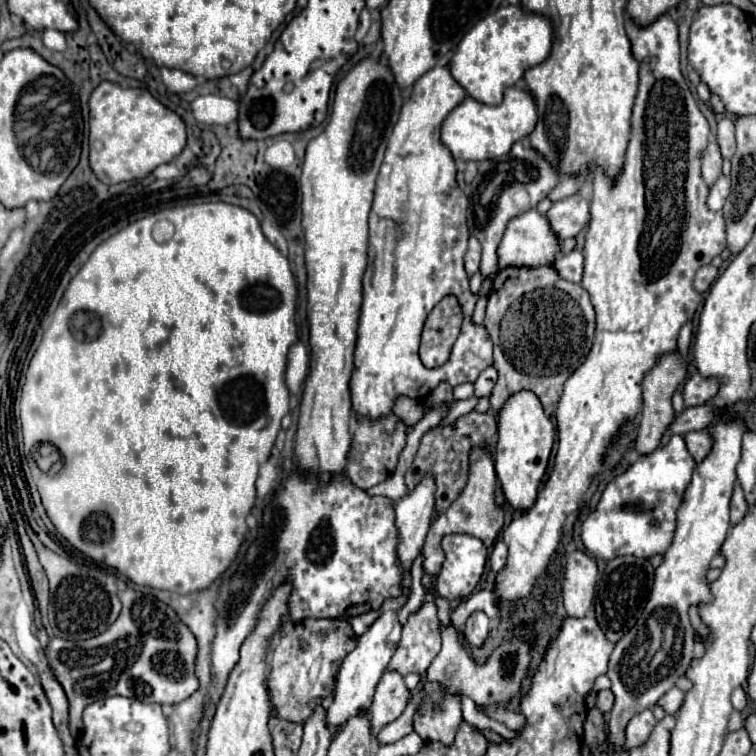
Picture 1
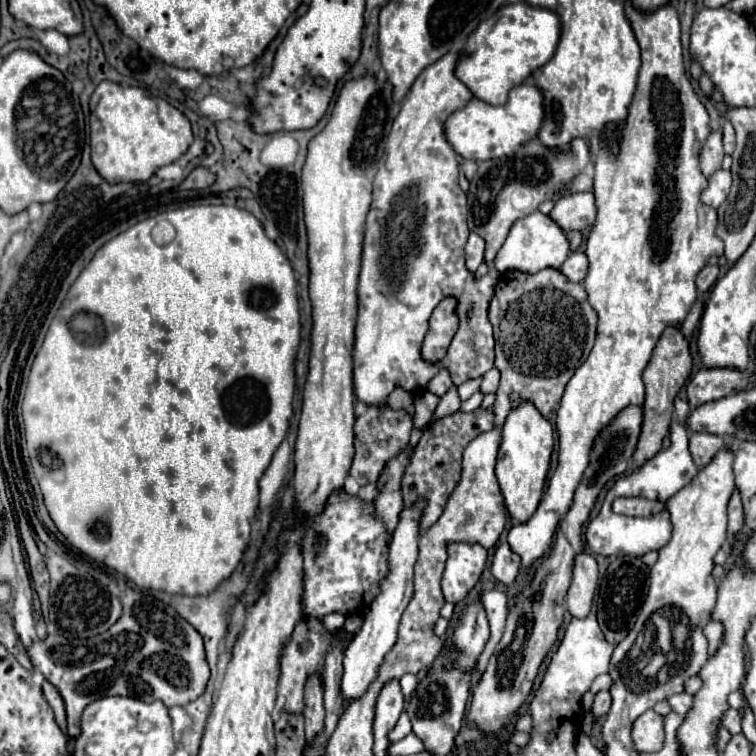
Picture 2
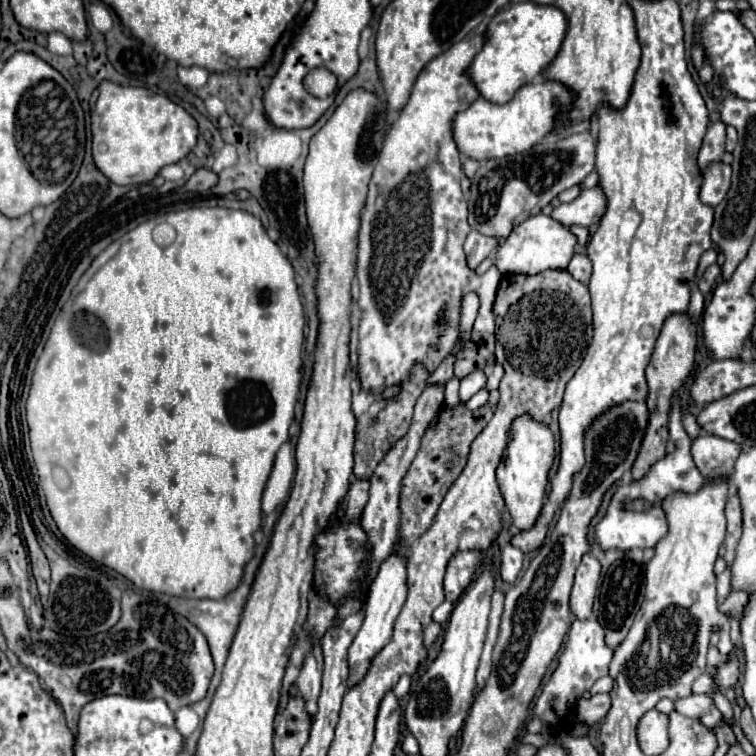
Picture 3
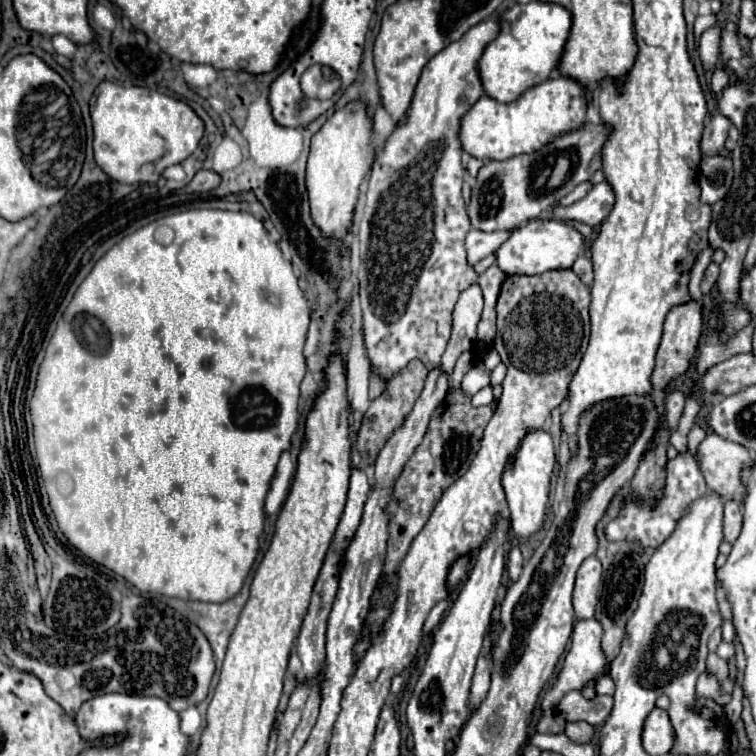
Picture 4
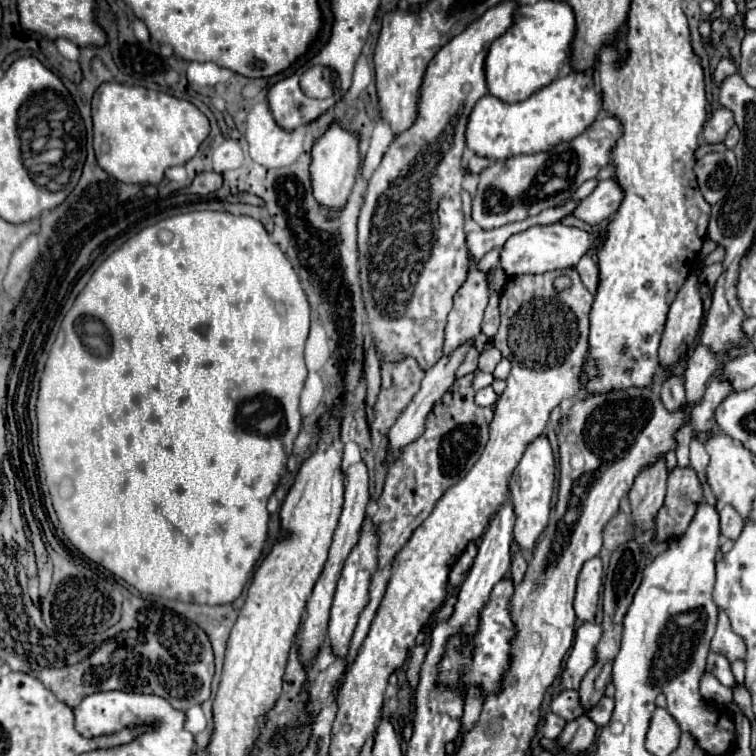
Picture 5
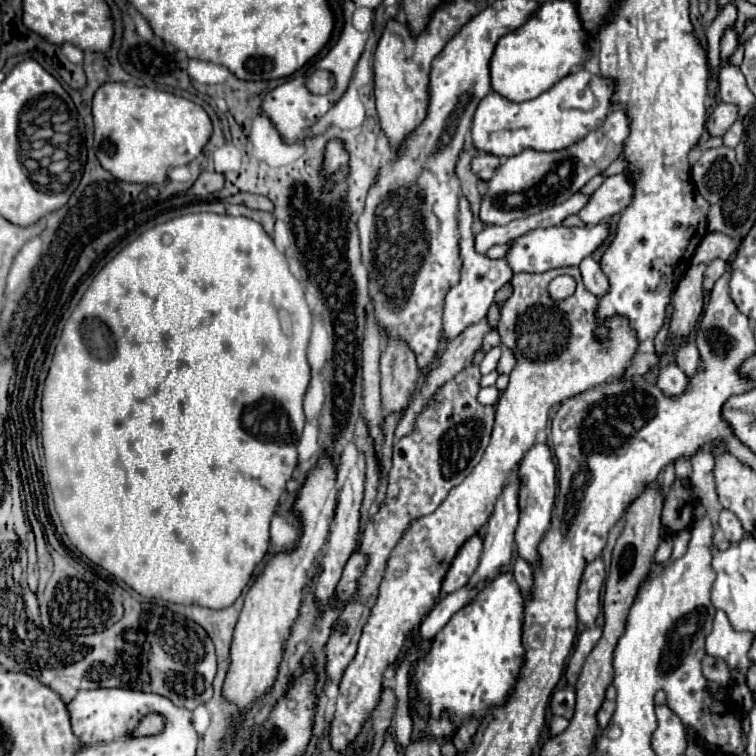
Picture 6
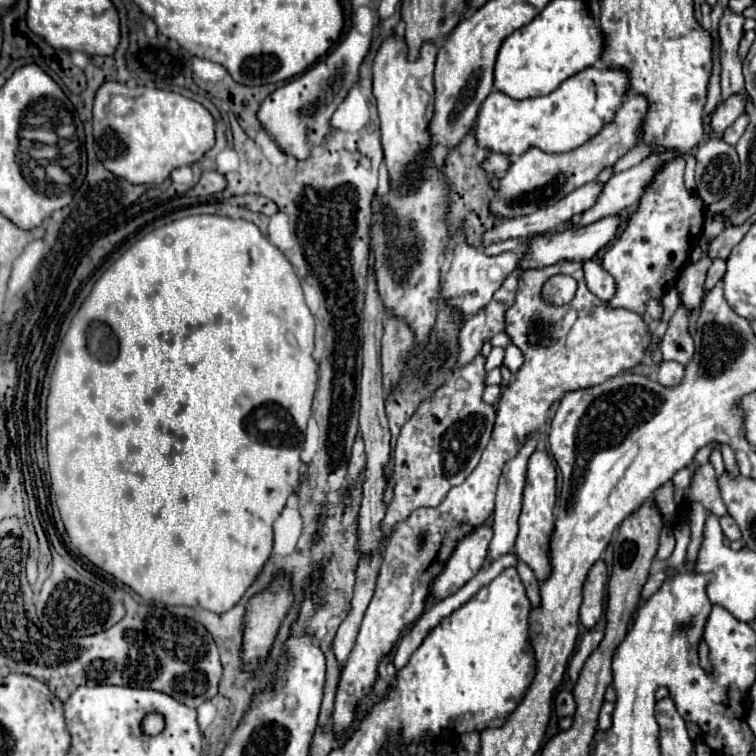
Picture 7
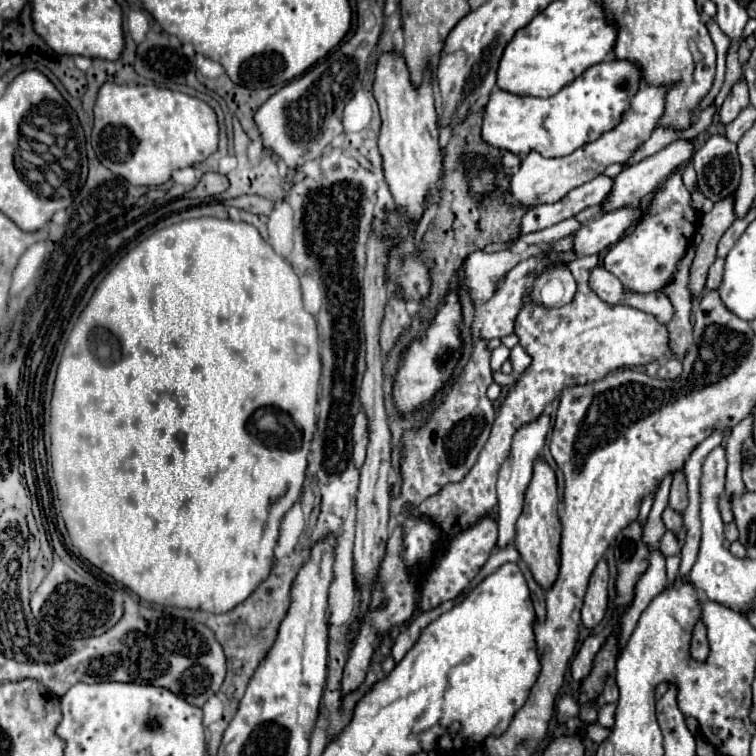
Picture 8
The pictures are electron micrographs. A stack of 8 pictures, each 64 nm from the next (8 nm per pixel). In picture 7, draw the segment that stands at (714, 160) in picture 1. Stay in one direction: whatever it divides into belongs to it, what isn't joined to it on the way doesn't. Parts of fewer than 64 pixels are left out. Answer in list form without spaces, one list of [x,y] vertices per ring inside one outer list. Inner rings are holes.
[[[734,94],[728,100],[724,100],[722,104],[718,104],[718,108],[712,112],[712,122],[710,128],[716,134],[722,134],[730,124],[734,124],[734,120],[744,112],[744,98]]]

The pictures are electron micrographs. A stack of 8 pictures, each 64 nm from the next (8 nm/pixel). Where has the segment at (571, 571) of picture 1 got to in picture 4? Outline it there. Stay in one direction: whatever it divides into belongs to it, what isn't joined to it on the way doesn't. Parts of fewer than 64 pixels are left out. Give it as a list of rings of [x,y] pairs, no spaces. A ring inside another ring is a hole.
[[[590,556],[582,562],[578,574],[576,574],[576,586],[574,586],[574,614],[578,620],[592,618],[594,608],[598,602],[598,588],[602,580],[602,564],[596,556]]]

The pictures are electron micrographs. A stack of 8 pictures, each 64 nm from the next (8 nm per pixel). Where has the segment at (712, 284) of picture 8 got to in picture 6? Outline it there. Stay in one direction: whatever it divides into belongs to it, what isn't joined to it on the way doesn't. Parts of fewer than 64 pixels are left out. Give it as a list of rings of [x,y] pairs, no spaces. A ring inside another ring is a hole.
[[[716,258],[716,260],[712,260],[712,262],[708,264],[708,268],[706,268],[706,272],[704,272],[704,290],[706,290],[706,292],[710,292],[712,286],[714,286],[714,282],[724,274],[724,266],[726,266],[726,262],[720,260],[720,258]]]

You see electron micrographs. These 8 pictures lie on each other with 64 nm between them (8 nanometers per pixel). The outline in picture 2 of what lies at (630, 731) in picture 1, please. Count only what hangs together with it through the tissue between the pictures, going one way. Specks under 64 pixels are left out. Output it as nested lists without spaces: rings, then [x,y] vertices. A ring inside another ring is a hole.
[[[646,710],[632,724],[632,742],[638,752],[656,752],[662,748],[664,732],[662,732],[662,716],[654,710]]]

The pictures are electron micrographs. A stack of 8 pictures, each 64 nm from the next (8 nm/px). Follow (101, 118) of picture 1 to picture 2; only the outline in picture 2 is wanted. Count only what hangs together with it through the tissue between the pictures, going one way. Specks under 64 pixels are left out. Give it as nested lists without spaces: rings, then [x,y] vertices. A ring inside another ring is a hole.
[[[100,82],[90,98],[90,146],[96,172],[110,184],[144,182],[160,166],[178,160],[192,144],[188,118],[166,100],[146,94],[144,88],[122,88]]]

